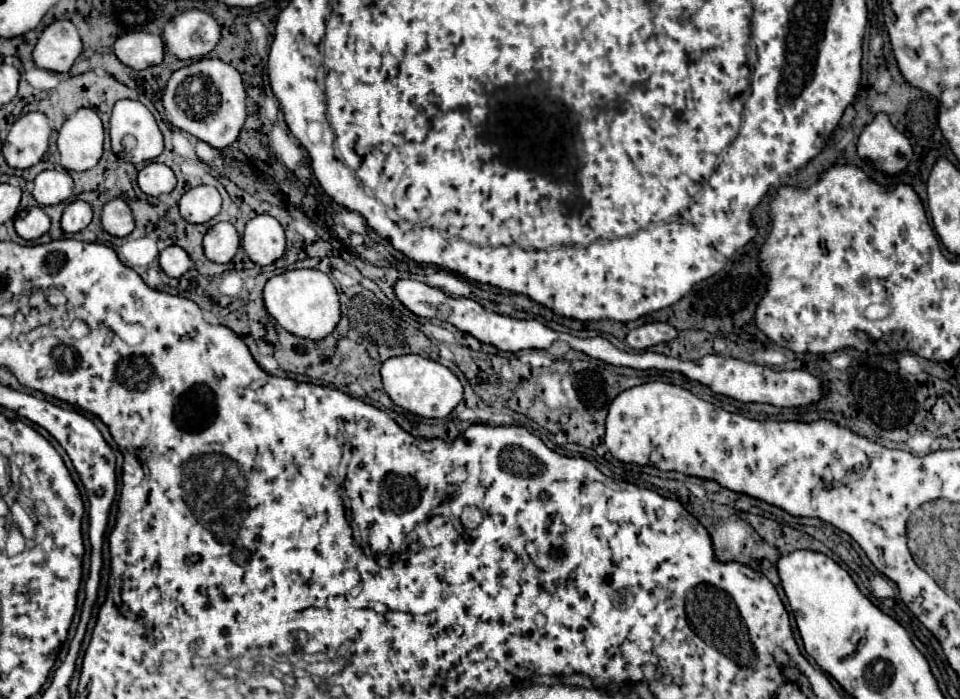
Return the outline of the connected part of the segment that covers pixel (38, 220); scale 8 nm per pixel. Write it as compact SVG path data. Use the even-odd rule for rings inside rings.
M29 207L25 211L19 211L15 217L15 231L27 241L45 235L49 231L49 225L51 221L41 207Z

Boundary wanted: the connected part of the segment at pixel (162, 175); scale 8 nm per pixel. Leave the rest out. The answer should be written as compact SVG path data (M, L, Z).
M149 163L147 167L143 167L139 171L137 183L145 195L159 197L163 193L171 193L177 185L177 179L175 179L175 173L167 165Z

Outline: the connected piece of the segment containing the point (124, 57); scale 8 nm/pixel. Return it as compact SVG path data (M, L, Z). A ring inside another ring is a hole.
M147 31L127 33L115 41L115 55L131 69L147 69L163 61L163 41Z

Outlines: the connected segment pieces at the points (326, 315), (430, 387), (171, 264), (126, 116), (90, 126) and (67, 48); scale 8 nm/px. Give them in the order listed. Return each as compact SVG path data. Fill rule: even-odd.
M295 269L271 277L265 285L263 299L267 311L285 331L311 341L321 341L323 337L331 335L341 317L337 291L331 279L317 269Z
M403 355L391 357L381 367L383 389L391 397L391 401L413 415L421 415L427 419L441 419L447 417L457 403L463 399L463 385L461 381L441 363L419 357L419 355Z
M177 245L165 247L159 253L159 263L161 263L161 269L169 277L181 277L185 271L189 271L193 267L193 261L189 259L189 255L181 247L177 247Z
M121 99L115 103L111 113L111 149L117 157L129 163L143 163L163 153L163 135L157 127L153 113L139 101ZM123 137L135 137L137 145L131 151L123 149Z
M79 109L61 127L57 137L59 163L67 171L87 171L103 153L103 125L93 109Z
M71 21L51 23L33 49L35 65L55 73L67 73L79 55L81 37Z

